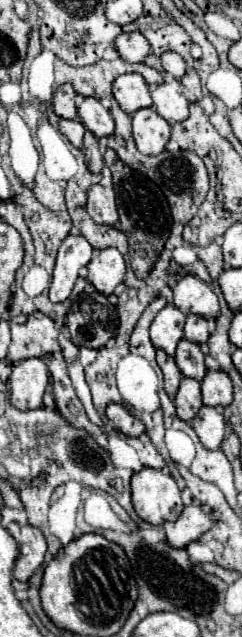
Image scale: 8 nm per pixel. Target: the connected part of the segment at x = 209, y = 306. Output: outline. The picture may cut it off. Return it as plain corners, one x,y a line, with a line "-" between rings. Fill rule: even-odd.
184,276
182,280
178,280
172,292
172,304
186,316
200,314
202,318
216,318
220,312
216,294
196,276

